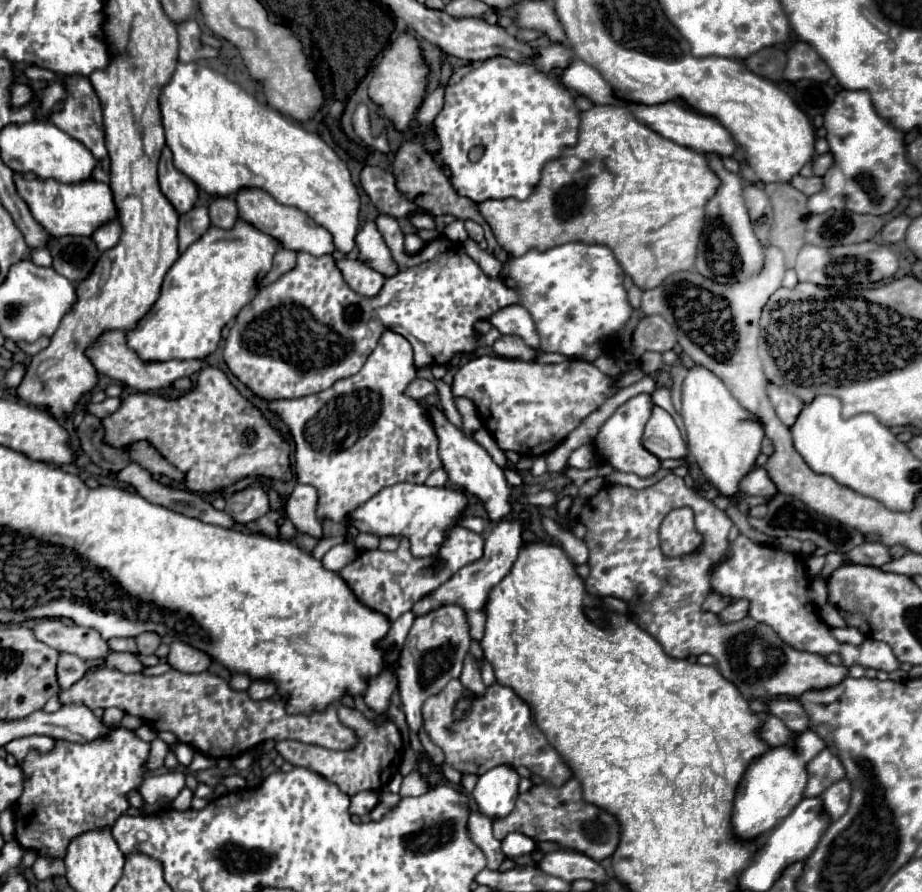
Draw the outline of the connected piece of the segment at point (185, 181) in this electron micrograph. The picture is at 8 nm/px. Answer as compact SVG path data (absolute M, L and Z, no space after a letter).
M170 147L162 149L162 157L158 165L158 179L160 179L162 193L166 195L166 199L174 205L178 213L186 213L194 207L198 199L198 187L182 171L174 167Z

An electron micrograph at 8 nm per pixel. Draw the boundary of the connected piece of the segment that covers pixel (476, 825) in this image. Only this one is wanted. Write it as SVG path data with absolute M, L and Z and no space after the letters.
M474 813L468 821L468 829L472 841L484 851L488 859L488 869L496 871L504 861L504 853L500 851L500 841L492 835L492 821L488 817L478 817L478 813Z

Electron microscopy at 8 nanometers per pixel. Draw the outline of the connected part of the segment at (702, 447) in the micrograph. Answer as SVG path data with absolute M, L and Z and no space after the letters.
M696 365L688 369L682 385L682 419L686 427L686 439L690 455L696 459L704 477L722 493L732 497L738 493L740 479L754 469L754 461L760 455L760 443L764 437L762 425L740 407L726 385L708 369Z

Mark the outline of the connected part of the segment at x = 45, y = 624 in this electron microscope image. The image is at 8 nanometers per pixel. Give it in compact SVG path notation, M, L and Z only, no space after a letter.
M42 619L34 627L34 633L46 645L58 649L60 653L72 653L80 659L106 659L112 651L108 643L100 637L96 629L66 625L60 619Z

